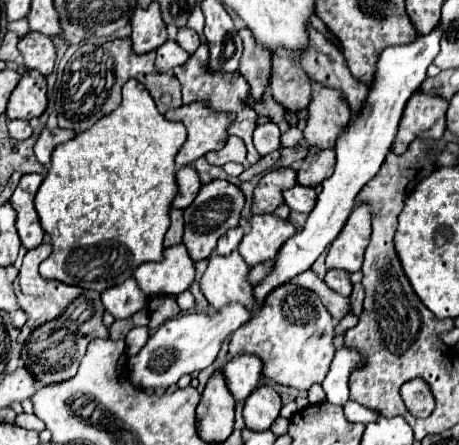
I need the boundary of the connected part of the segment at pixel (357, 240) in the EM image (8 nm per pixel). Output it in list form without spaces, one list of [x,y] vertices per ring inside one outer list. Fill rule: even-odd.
[[[362,205],[352,211],[350,221],[346,221],[346,229],[342,229],[342,233],[338,233],[338,237],[332,241],[326,257],[326,267],[342,269],[346,273],[360,271],[368,239],[370,211],[366,209],[366,205]]]

